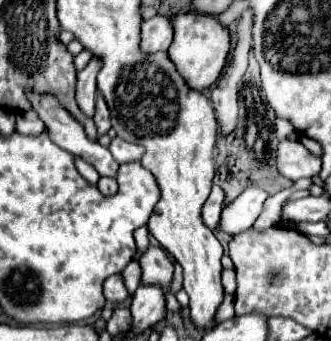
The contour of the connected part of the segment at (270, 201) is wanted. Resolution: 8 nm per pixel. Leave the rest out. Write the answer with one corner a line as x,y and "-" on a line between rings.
279,191
275,195
269,196
263,206
263,210
258,219
253,224
253,229
257,232
261,232
280,221
280,213
282,204
287,200
292,192
285,193

